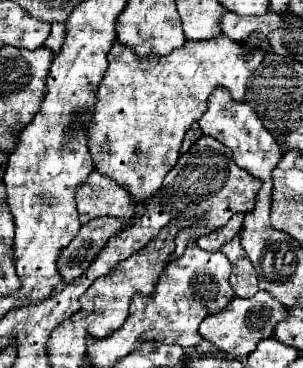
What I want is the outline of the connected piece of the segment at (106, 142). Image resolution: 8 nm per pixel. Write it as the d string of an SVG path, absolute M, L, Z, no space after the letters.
M224 34L212 40L186 42L182 48L172 50L168 56L152 56L152 58L134 58L134 54L126 50L126 46L118 46L118 42L114 42L108 56L108 70L102 80L102 92L96 92L92 120L88 122L88 126L82 124L80 120L72 122L66 128L66 138L72 140L80 130L84 130L88 138L88 148L94 158L94 170L112 178L138 202L146 202L162 186L164 176L178 160L184 132L196 120L202 118L202 114L208 108L208 96L218 86L222 86L230 92L230 96L236 102L244 102L246 82L262 62L262 58L264 58L262 50L258 54L242 54L242 44L226 38Z

